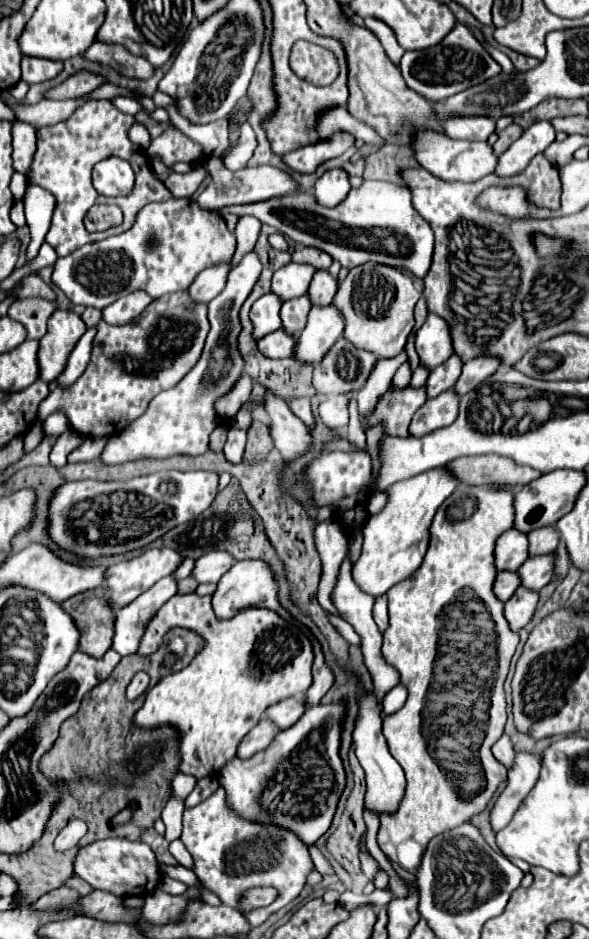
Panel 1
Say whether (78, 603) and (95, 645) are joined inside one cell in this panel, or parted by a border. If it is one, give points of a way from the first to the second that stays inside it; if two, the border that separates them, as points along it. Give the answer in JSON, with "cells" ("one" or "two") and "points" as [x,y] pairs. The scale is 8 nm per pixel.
{"cells":"one","points":[[93,624]]}

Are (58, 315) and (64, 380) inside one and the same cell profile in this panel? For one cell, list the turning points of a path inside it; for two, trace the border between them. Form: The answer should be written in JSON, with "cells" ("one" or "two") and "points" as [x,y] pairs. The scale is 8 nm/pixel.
{"cells":"two","points":[[56,380],[63,373],[63,370],[66,368],[71,352],[75,349],[75,346],[77,345],[79,338],[83,336],[86,330]]}

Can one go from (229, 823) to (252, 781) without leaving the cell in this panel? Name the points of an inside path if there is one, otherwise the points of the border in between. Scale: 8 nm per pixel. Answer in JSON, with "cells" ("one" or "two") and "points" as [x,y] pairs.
{"cells":"two","points":[[220,787],[223,787],[226,792],[227,806],[239,818],[255,824],[273,825],[278,829],[288,830],[296,834],[308,846]]}

